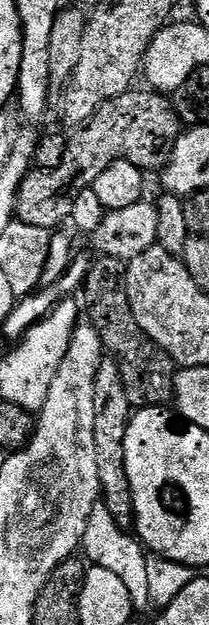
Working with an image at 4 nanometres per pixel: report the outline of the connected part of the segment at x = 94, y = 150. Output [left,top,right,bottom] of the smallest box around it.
[16,88,183,232]

